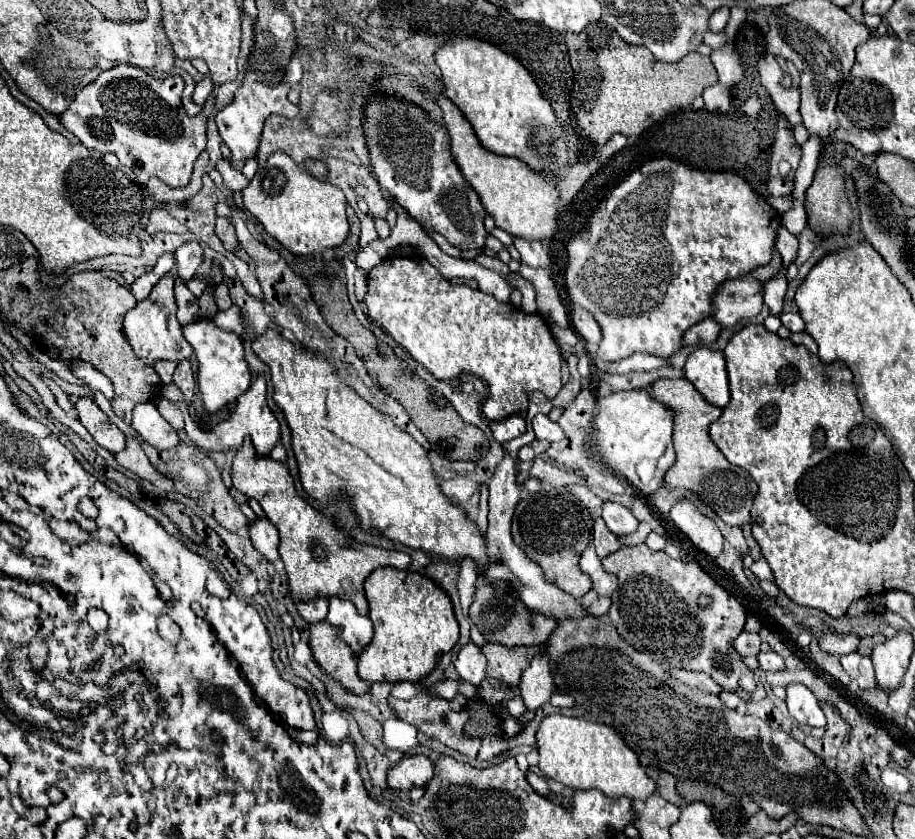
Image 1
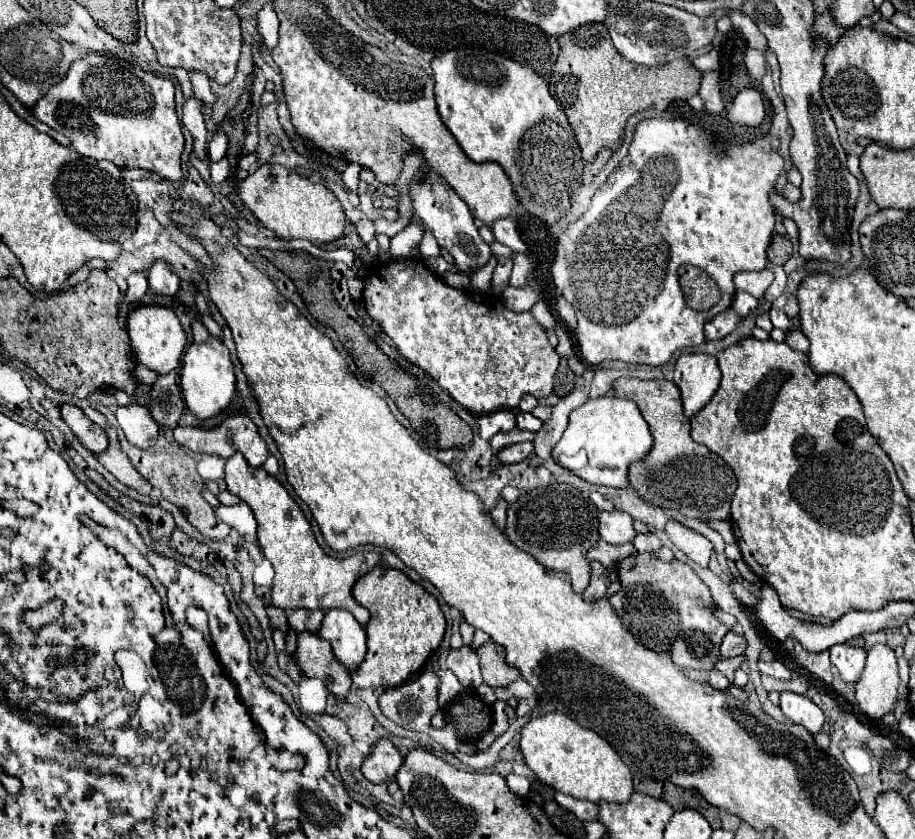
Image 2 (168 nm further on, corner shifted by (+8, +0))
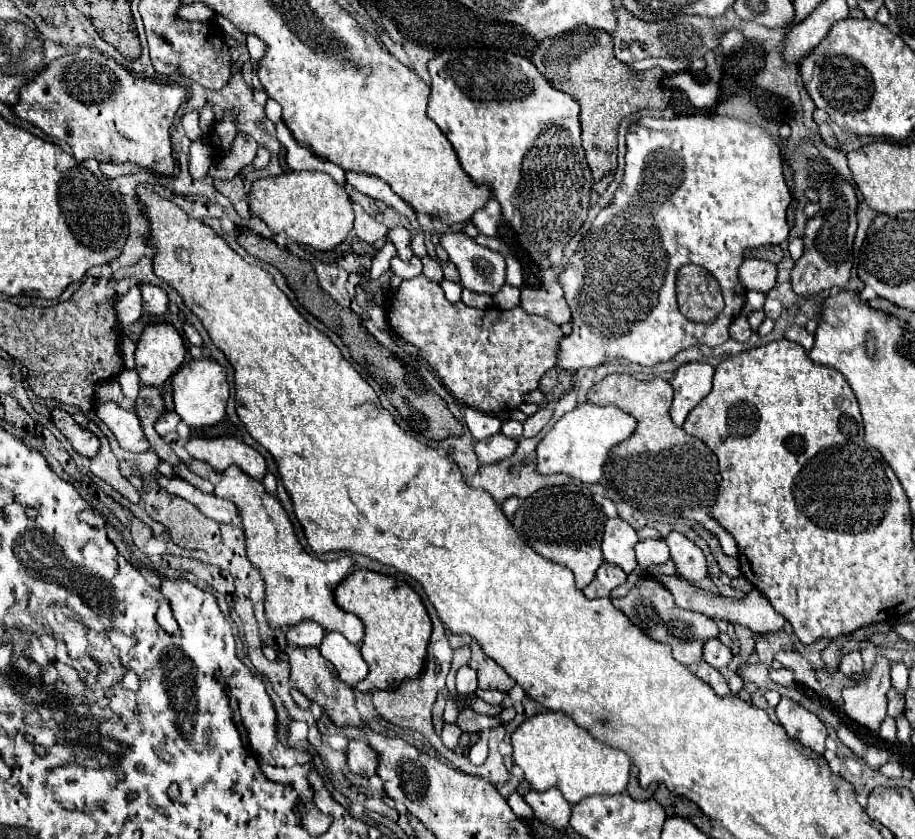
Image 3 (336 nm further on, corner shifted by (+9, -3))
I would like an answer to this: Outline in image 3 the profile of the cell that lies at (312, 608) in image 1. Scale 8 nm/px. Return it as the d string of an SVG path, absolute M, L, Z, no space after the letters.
M300 623L288 629L288 643L294 647L320 647L324 639L324 629L316 623Z

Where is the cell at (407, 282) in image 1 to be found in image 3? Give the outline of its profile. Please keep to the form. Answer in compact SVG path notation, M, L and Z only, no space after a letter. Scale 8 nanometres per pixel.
M418 275L400 283L398 291L394 291L390 299L388 321L404 341L418 347L420 355L438 371L442 383L456 395L458 401L486 413L516 409L524 401L526 393L538 389L540 377L556 365L556 347L564 337L556 323L548 321L546 317L526 313L522 307L502 311L498 307L472 309L462 301L450 303L444 297L442 287L436 281L430 281L426 275Z

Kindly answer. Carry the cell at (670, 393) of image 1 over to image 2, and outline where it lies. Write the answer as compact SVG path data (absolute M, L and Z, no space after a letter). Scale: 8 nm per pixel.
M619 378L613 384L613 394L619 398L635 400L655 438L653 448L645 458L645 464L633 464L629 472L631 488L635 488L643 500L661 508L677 508L689 518L729 520L737 478L723 458L707 450L703 444L691 440L689 434L691 422L683 414L677 384L665 378L663 380Z

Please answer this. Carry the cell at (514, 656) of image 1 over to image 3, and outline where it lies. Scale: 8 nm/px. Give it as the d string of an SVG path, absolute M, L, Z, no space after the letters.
M472 643L470 649L472 649L472 659L468 665L472 669L476 669L476 673L478 673L480 689L496 689L496 691L508 693L516 685L496 661L488 659L484 655L484 651L480 651L480 647L476 647L476 643Z

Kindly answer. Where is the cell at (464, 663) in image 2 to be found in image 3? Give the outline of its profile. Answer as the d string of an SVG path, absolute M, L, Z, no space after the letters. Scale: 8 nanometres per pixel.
M468 665L460 667L458 673L456 673L456 693L466 699L466 697L474 695L476 687L478 687L478 683L476 683L476 671L472 667L468 667Z

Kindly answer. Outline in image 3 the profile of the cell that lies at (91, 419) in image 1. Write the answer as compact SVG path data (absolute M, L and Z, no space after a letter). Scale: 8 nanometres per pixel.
M58 407L50 413L50 417L52 417L56 429L72 443L72 447L76 449L76 453L80 453L84 457L90 457L90 459L96 455L96 451L100 447L100 441L98 441L98 437L94 433L90 433L88 429L82 429L72 419L72 415L68 415L66 411L62 411Z

